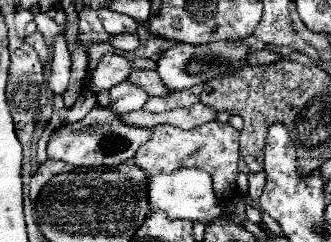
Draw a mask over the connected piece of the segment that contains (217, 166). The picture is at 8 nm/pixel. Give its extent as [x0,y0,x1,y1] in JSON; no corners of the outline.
[133,123,239,203]

